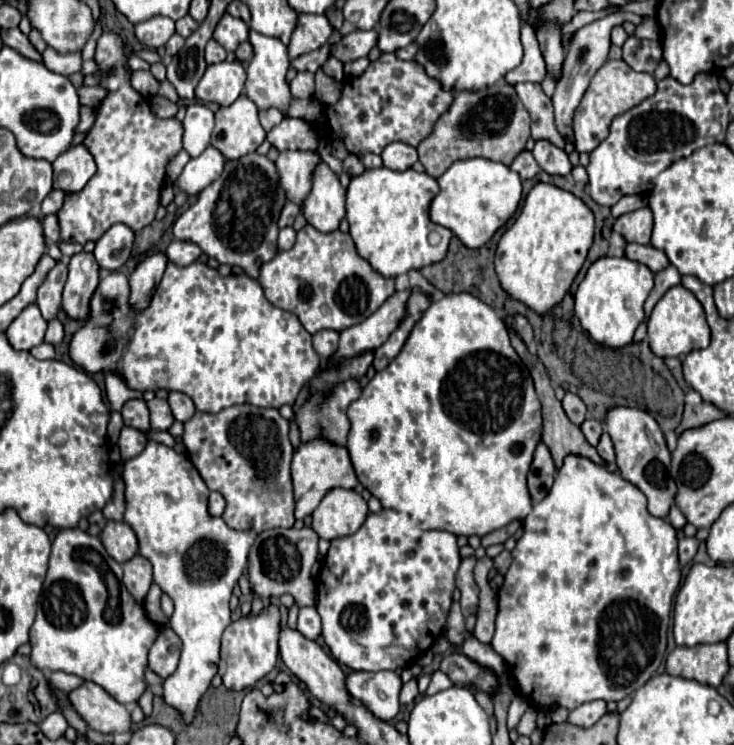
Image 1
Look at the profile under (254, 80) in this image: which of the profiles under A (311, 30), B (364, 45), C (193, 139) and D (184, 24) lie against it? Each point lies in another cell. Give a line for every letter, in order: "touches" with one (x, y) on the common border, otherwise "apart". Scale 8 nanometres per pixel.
A: touches (288, 52)
B: apart
C: apart
D: apart

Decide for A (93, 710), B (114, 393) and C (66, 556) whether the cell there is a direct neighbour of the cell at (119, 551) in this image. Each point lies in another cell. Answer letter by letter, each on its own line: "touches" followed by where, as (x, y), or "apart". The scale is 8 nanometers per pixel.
A: apart
B: apart
C: touches (107, 551)

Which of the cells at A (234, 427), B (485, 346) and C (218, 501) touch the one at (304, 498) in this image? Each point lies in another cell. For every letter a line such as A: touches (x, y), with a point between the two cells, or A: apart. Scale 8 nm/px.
A: touches (292, 486)
B: touches (352, 464)
C: apart

